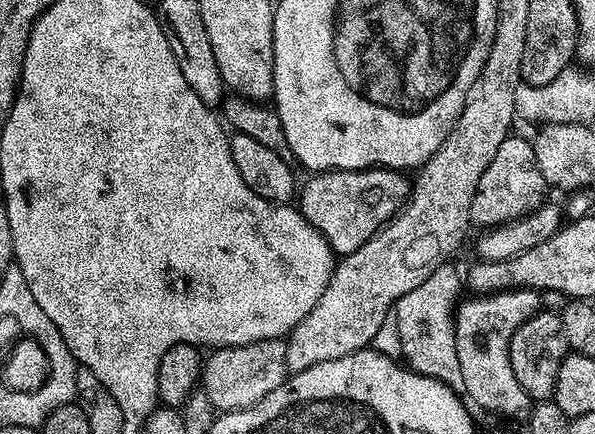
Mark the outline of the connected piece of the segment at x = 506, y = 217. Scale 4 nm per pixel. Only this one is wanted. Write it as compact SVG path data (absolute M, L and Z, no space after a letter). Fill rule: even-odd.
M514 133L504 141L504 145L500 145L496 157L492 157L492 165L484 169L484 177L480 177L480 185L476 185L476 193L472 197L470 218L482 229L498 227L541 207L547 202L546 193L548 186L536 163L531 140L521 139L518 133Z

